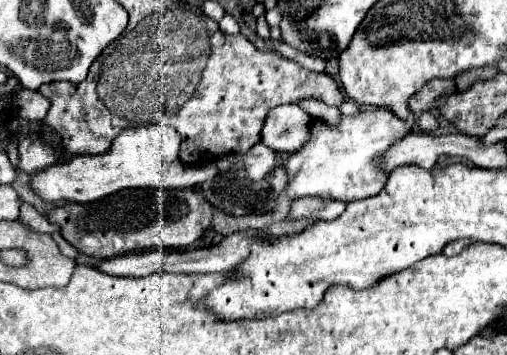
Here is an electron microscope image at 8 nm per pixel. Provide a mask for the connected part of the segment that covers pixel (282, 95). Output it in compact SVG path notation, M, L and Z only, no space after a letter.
M206 16L206 28L210 28L210 44L206 44L206 64L198 72L198 84L194 84L194 96L170 116L168 124L182 132L182 160L194 160L196 164L210 162L224 154L244 154L262 138L262 126L272 108L278 104L298 104L304 98L322 100L328 106L340 108L346 100L340 86L330 74L316 74L302 68L298 62L284 58L278 52L258 50L246 36L226 36L220 32L218 22Z

